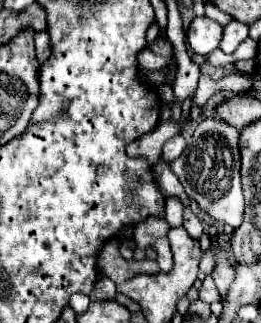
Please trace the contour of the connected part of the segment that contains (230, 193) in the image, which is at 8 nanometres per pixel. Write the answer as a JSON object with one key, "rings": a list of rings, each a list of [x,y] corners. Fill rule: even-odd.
{"rings":[[[205,118],[189,138],[187,150],[171,164],[187,196],[199,204],[213,220],[237,228],[243,220],[243,192],[239,178],[239,130],[221,120]]]}

